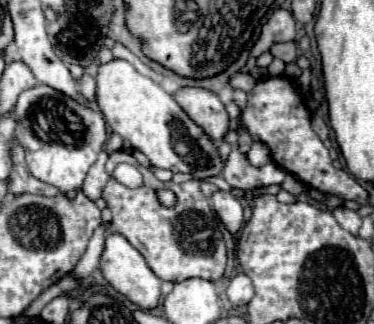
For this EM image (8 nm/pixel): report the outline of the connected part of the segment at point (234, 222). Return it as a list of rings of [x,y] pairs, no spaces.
[[[221,190],[211,196],[211,202],[213,202],[213,208],[215,208],[219,220],[225,224],[225,228],[231,234],[237,234],[245,222],[241,202],[231,192],[221,192]]]

